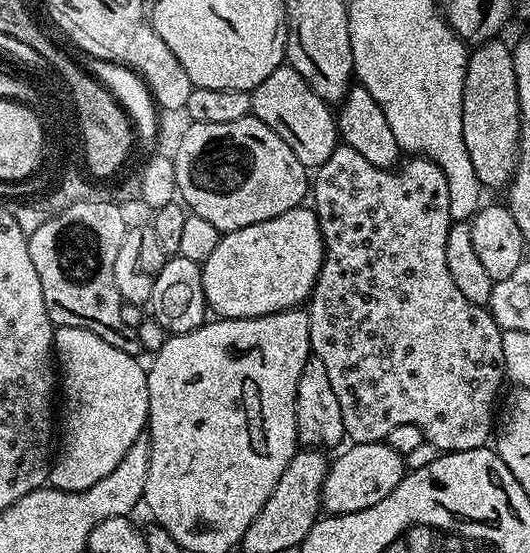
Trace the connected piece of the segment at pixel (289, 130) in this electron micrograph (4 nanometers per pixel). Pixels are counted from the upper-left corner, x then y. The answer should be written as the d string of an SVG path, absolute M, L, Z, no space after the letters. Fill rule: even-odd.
M281 63L274 71L270 71L270 75L266 75L266 79L262 79L262 83L258 83L255 89L251 90L251 94L251 116L266 123L266 127L270 127L270 131L274 131L274 135L278 135L278 139L282 139L282 143L286 143L286 147L294 151L298 163L302 163L305 169L315 171L322 163L326 163L326 159L330 159L330 155L334 155L338 144L338 130L333 110L332 113L328 110L331 109L329 102L314 95L310 83L306 83L306 79L302 79L302 75L298 75L298 71L294 71L291 65Z

